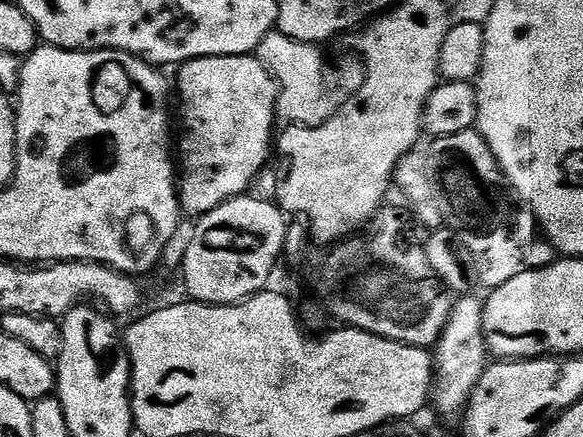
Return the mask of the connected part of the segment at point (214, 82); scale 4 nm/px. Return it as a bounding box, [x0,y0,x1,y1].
[174,55,278,215]

